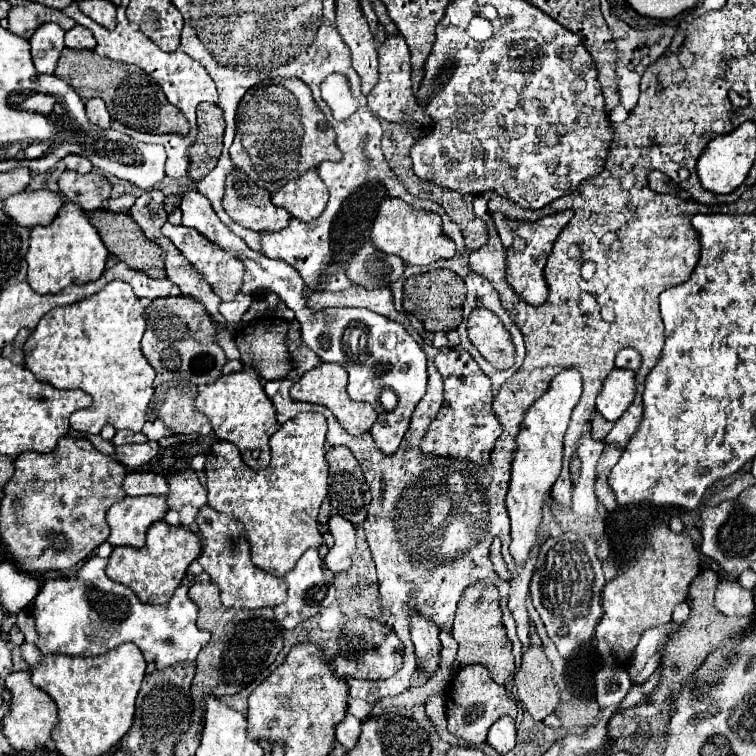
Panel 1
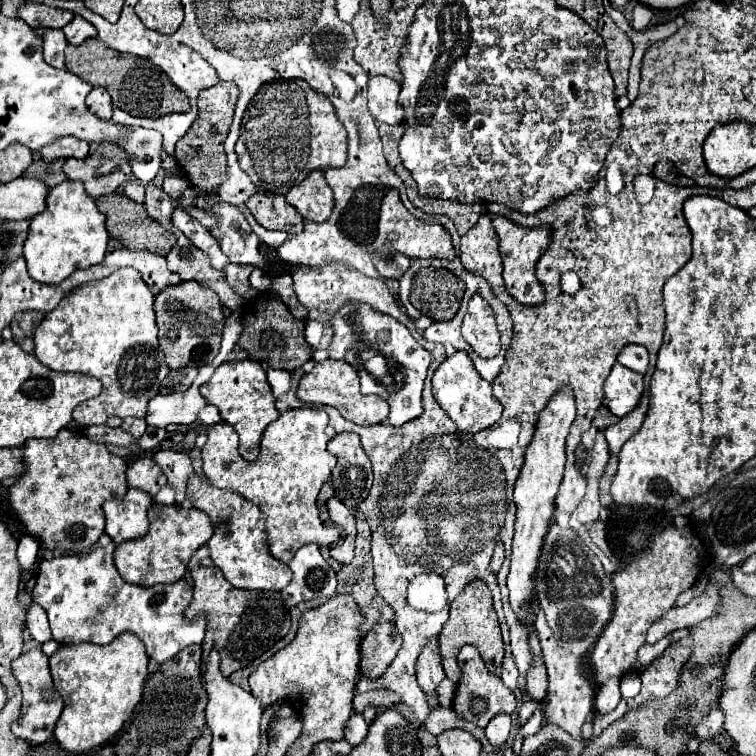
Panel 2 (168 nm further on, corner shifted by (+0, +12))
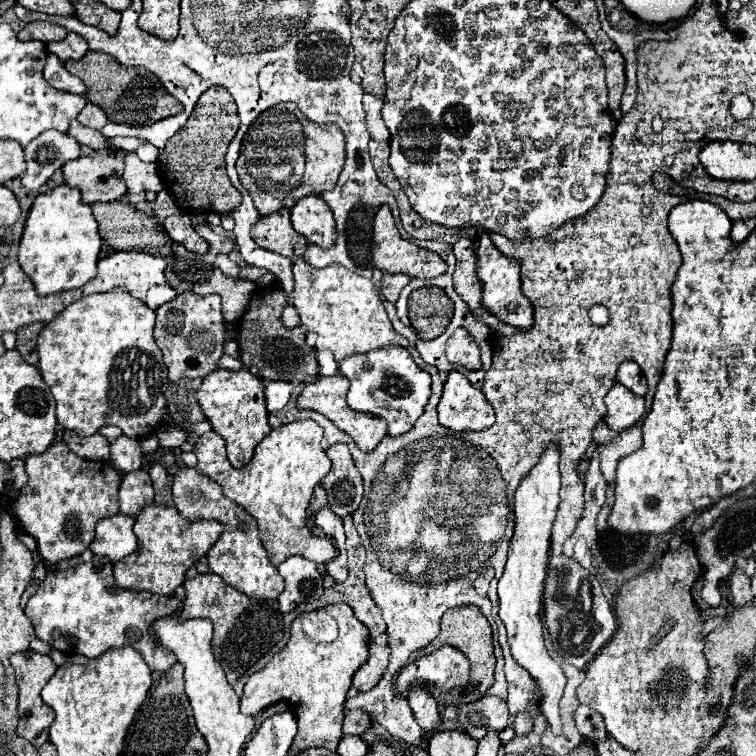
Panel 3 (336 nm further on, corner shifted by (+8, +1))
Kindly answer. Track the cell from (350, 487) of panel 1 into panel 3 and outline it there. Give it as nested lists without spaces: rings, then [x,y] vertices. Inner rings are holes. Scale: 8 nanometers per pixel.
[[[344,443],[332,445],[326,455],[332,461],[330,473],[322,479],[322,487],[328,493],[328,507],[338,517],[352,515],[362,499],[362,477]]]

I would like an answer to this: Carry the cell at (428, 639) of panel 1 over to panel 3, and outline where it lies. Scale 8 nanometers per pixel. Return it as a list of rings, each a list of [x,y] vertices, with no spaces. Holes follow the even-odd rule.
[[[412,687],[408,693],[408,703],[414,711],[418,725],[426,733],[434,733],[440,725],[440,713],[438,713],[438,703],[430,695],[430,691],[424,687]]]

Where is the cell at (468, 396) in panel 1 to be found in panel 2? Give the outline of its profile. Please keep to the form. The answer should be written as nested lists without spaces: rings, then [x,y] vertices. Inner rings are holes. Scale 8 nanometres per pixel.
[[[464,350],[454,352],[436,368],[434,378],[432,378],[432,390],[434,390],[436,402],[456,424],[458,432],[466,432],[466,434],[482,432],[482,430],[490,428],[494,422],[498,422],[502,416],[502,404],[494,398],[492,384],[486,382],[476,372],[470,356]]]

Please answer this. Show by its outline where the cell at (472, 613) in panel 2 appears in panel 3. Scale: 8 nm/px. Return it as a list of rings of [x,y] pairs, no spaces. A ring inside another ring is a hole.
[[[462,605],[462,607],[456,607],[452,611],[446,611],[444,617],[442,617],[442,631],[440,631],[440,635],[434,639],[432,645],[420,649],[414,655],[422,657],[422,655],[430,653],[432,649],[438,649],[438,647],[444,647],[444,645],[456,647],[456,649],[460,649],[468,657],[470,669],[472,669],[472,677],[470,677],[466,689],[460,687],[460,689],[454,689],[450,695],[440,695],[438,701],[446,703],[446,705],[454,701],[454,705],[460,705],[460,703],[470,703],[470,701],[476,701],[476,699],[484,697],[486,691],[488,691],[488,687],[494,683],[494,665],[496,665],[496,659],[494,659],[494,653],[492,653],[492,629],[490,629],[490,623],[480,613],[478,607],[474,607],[474,605]]]

